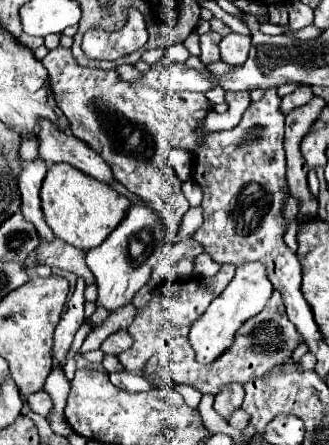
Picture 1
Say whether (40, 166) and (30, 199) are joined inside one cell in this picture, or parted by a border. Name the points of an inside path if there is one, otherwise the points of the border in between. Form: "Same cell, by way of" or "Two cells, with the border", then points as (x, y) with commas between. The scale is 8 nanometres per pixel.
Same cell, by way of (31, 189)

